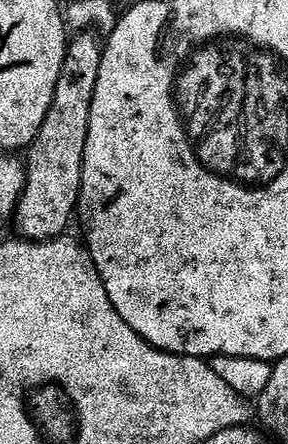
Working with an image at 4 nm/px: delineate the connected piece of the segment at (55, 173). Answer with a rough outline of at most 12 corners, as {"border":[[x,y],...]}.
{"border":[[69,44],[26,154],[20,229],[59,238],[78,209],[103,48]]}

